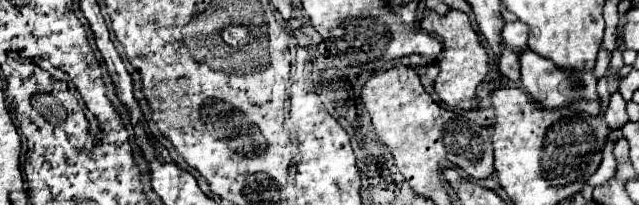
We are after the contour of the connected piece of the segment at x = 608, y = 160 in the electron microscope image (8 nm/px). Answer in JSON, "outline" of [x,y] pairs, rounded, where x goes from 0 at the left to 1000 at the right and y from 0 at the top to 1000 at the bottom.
{"outline":[[[956,639],[950,698],[944,722],[944,785],[934,824],[934,844],[919,883],[925,912],[934,912],[934,902],[944,902],[947,883],[959,873],[962,844],[966,844],[966,795],[962,795],[962,766],[959,766],[959,722],[962,698],[975,673],[973,639]]]}

